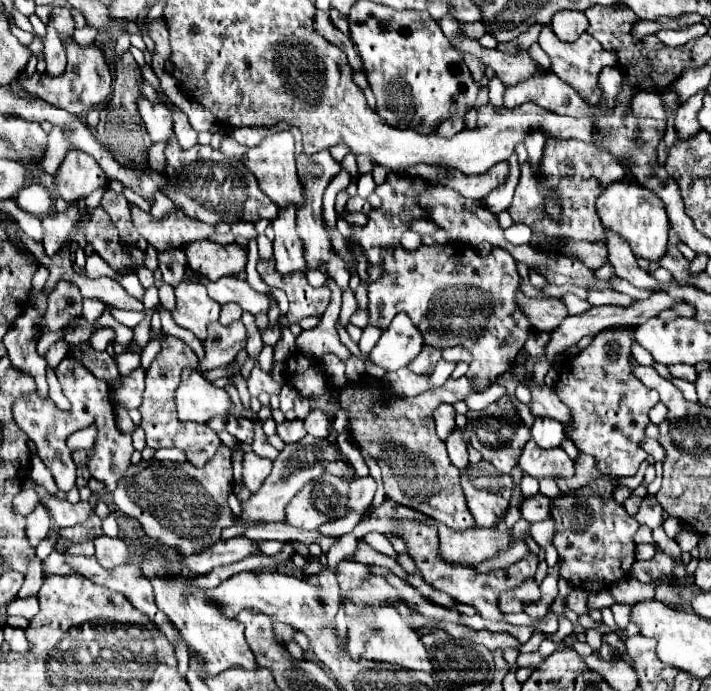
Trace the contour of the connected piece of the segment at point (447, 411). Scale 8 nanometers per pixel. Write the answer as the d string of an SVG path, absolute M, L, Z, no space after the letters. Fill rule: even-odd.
M439 405L433 411L433 421L435 421L435 431L441 439L449 435L451 429L455 429L455 409L453 405Z

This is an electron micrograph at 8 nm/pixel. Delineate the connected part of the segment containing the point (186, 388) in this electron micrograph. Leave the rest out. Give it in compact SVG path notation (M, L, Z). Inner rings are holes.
M183 369L181 383L175 391L175 405L181 421L205 423L215 415L229 411L229 397L225 389L213 387L195 369Z

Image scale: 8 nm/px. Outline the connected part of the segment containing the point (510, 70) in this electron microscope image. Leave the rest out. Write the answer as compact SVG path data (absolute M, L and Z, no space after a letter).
M449 37L449 41L459 49L461 53L471 53L477 59L481 59L489 69L495 71L495 75L505 83L505 85L515 85L525 79L529 79L533 73L541 71L533 65L531 57L527 51L521 51L517 55L507 55L499 49L485 49L479 45L479 41L467 39L467 37Z

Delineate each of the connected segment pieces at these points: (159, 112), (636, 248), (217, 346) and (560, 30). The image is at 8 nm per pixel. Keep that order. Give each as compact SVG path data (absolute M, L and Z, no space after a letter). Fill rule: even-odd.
M139 97L135 105L151 141L167 143L173 137L173 119L169 109L163 103L153 103L145 97Z
M631 181L613 183L603 191L603 195L599 195L597 211L603 227L623 237L637 257L657 263L665 255L667 237L669 237L669 219L667 213L663 211L663 203L653 191L647 191L645 187L639 187Z
M219 321L207 325L207 339L205 339L205 357L199 361L199 371L209 371L213 367L229 365L235 355L245 349L247 331L241 321L221 325Z
M557 11L551 21L555 35L567 43L573 43L575 39L579 39L579 35L585 33L587 25L589 25L589 21L587 21L585 13L581 13L581 11Z

